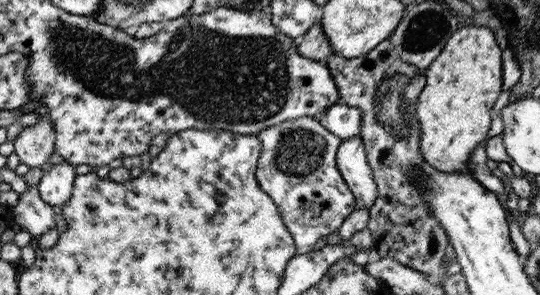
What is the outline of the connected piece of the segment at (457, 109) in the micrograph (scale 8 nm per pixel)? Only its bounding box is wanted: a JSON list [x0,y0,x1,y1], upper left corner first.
[416,24,503,172]

